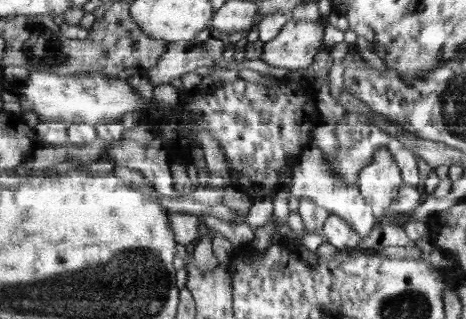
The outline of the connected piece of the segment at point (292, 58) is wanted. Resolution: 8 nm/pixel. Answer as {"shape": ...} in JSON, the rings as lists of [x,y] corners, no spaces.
{"shape":[[[290,20],[278,38],[264,46],[262,62],[272,68],[284,68],[296,72],[312,68],[316,54],[320,52],[324,38],[324,24],[318,22],[296,22]]]}

